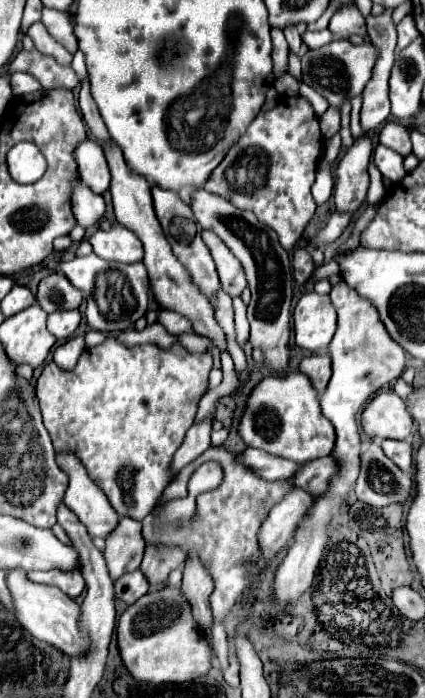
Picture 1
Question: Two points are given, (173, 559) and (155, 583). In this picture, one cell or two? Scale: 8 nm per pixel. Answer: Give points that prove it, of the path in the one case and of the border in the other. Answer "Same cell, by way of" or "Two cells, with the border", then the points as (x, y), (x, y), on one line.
Same cell, by way of (162, 570)

